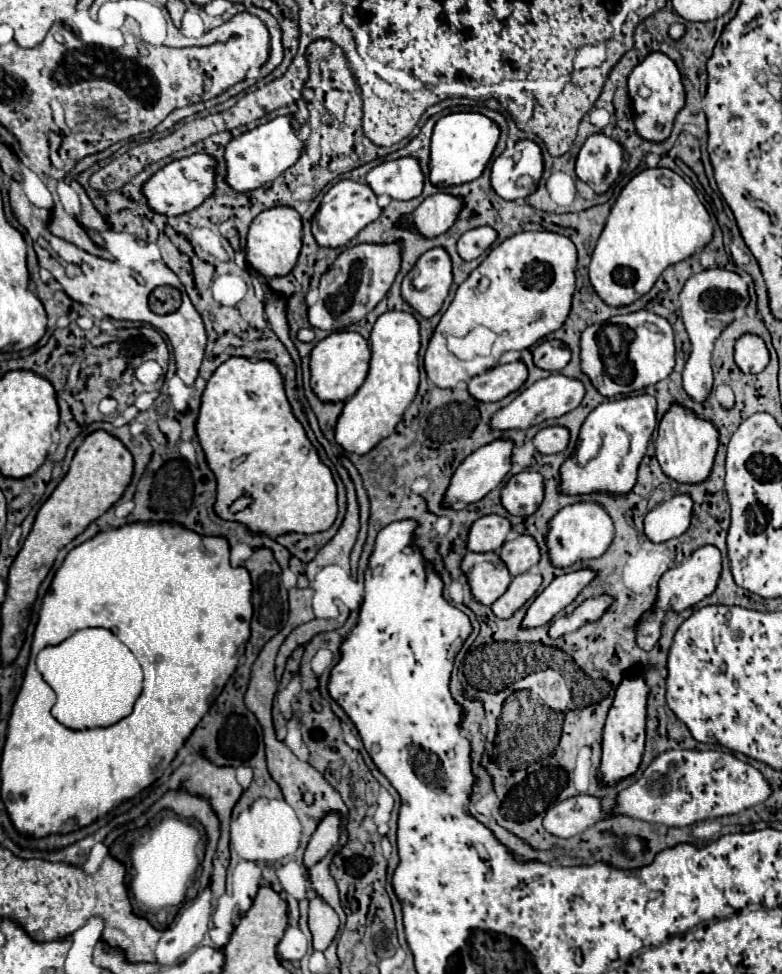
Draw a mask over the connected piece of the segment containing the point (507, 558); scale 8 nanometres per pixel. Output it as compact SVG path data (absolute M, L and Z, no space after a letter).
M518 535L506 541L500 549L500 557L506 563L510 575L520 575L540 561L540 547L532 535Z

